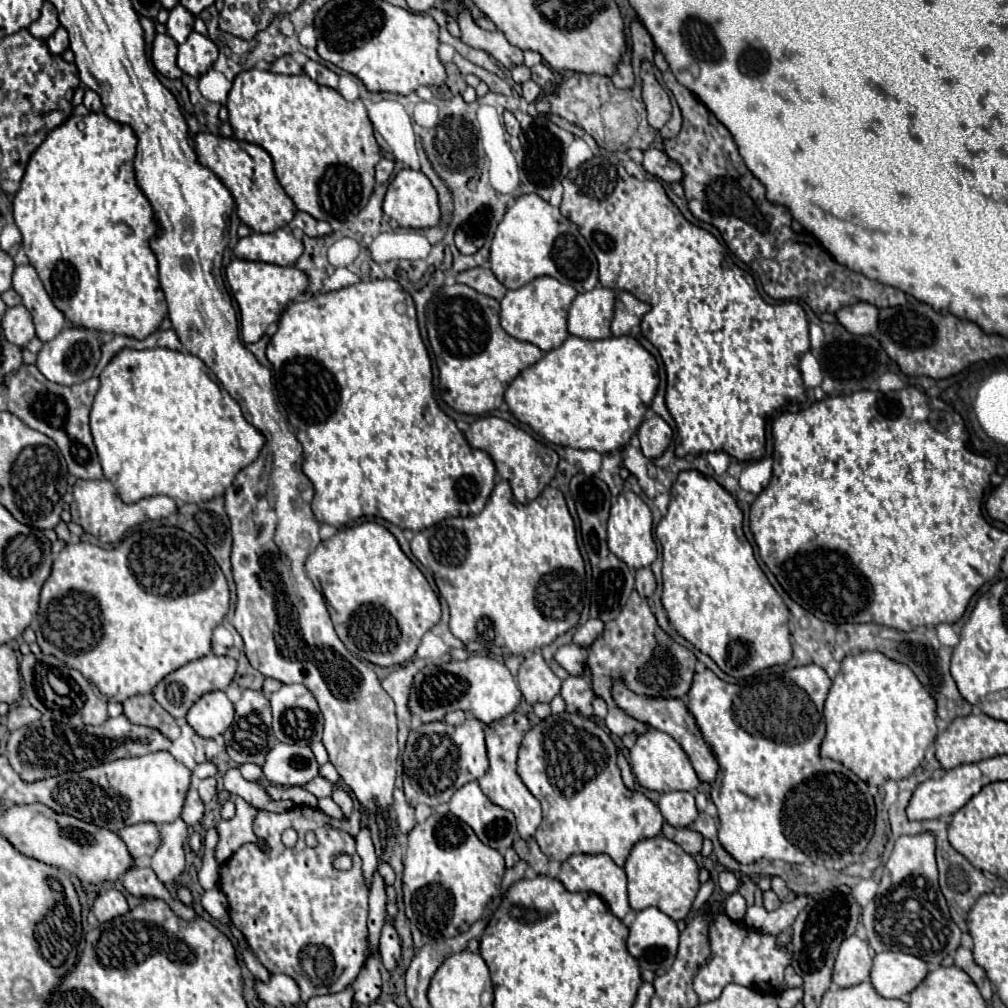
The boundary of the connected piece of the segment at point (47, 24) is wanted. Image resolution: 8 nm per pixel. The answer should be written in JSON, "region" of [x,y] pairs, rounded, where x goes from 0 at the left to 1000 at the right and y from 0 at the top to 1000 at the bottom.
{"region":[[[45,1],[43,9],[41,9],[41,17],[29,25],[29,33],[33,37],[47,39],[47,37],[51,37],[57,31],[57,27],[59,27],[57,11],[55,11],[55,7],[49,1]]]}

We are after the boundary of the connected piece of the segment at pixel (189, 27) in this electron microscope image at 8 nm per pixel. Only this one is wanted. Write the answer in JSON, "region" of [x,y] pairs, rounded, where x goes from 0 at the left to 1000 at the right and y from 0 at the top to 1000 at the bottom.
{"region":[[[176,5],[168,11],[168,19],[164,27],[176,43],[184,43],[186,35],[191,31],[191,23],[193,23],[193,17],[182,5]]]}

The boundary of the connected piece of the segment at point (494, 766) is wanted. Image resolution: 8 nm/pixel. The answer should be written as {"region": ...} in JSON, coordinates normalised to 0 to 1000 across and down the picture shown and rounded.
{"region":[[[507,707],[495,715],[489,715],[485,719],[481,719],[481,735],[483,735],[483,751],[485,751],[485,763],[483,767],[475,773],[475,781],[477,785],[493,799],[499,801],[503,805],[507,805],[511,809],[513,814],[513,824],[517,828],[517,832],[525,834],[535,816],[537,816],[537,799],[535,795],[525,787],[525,783],[519,779],[519,775],[515,773],[513,765],[511,765],[511,757],[513,757],[513,745],[517,739],[517,733],[521,729],[521,725],[525,723],[525,715],[521,709],[517,707]]]}

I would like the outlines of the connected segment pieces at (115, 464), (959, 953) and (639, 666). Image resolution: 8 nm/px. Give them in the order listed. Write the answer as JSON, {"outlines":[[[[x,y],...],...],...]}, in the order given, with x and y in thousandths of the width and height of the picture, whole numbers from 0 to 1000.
{"outlines":[[[[152,344],[152,346],[120,346],[118,350],[114,350],[114,354],[106,360],[106,364],[102,366],[100,374],[98,374],[98,388],[94,392],[94,400],[90,406],[90,430],[92,430],[92,438],[98,449],[98,457],[104,469],[104,475],[110,477],[118,489],[118,493],[124,499],[134,499],[142,493],[150,493],[150,491],[166,491],[172,495],[180,495],[184,499],[199,499],[205,495],[213,495],[217,491],[223,489],[223,485],[231,479],[233,471],[245,463],[247,459],[251,459],[257,451],[257,447],[263,441],[263,434],[261,430],[257,430],[249,420],[243,418],[243,414],[239,412],[239,404],[237,400],[219,386],[219,382],[215,378],[211,378],[207,374],[207,364],[193,352],[189,350],[180,350],[180,348],[172,348],[172,346],[162,346],[162,344]]],[[[955,938],[949,939],[949,943],[947,943],[947,959],[953,959],[953,961],[967,973],[967,977],[969,977],[971,983],[973,983],[973,987],[975,987],[979,993],[983,993],[983,987],[985,987],[983,975],[981,975],[981,971],[979,971],[979,965],[967,955],[963,941],[959,941],[959,939],[955,939]]],[[[630,586],[622,602],[608,616],[600,618],[598,630],[582,644],[582,658],[588,670],[588,686],[602,697],[600,719],[606,727],[618,731],[622,727],[642,727],[642,717],[624,711],[608,693],[608,678],[614,674],[630,689],[638,691],[662,691],[676,693],[684,688],[688,670],[689,670],[689,650],[664,632],[654,620],[648,606],[642,600],[640,592],[634,592]]]]}

